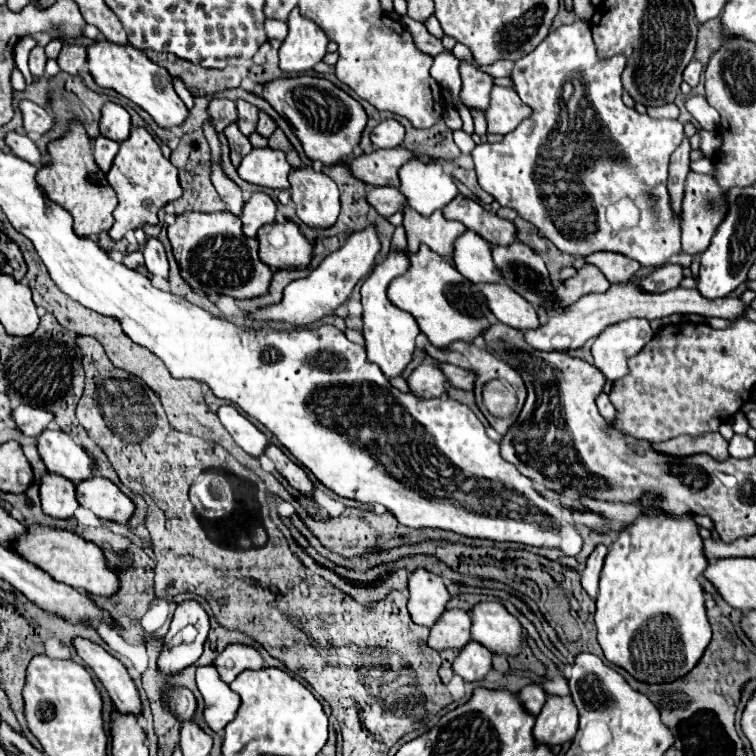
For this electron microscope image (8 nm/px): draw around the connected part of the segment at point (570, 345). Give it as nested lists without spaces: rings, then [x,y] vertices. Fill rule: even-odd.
[[[616,282],[602,294],[588,294],[582,296],[576,304],[572,304],[566,312],[556,312],[548,316],[548,322],[536,330],[526,330],[524,340],[542,352],[568,352],[584,346],[586,340],[598,336],[606,324],[614,324],[628,318],[664,318],[670,314],[702,314],[702,316],[718,316],[736,320],[742,316],[746,304],[738,298],[704,298],[698,290],[688,288],[674,288],[668,292],[646,292],[638,286],[638,282]]]

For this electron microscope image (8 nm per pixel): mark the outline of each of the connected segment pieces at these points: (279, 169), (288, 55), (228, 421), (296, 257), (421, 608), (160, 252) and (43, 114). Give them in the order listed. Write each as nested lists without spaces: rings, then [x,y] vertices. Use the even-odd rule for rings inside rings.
[[[252,148],[248,156],[242,158],[238,166],[240,178],[246,182],[266,186],[266,188],[290,188],[288,174],[290,164],[282,150],[272,148]]]
[[[298,12],[288,18],[288,38],[282,42],[280,68],[286,74],[300,74],[312,70],[328,52],[328,38],[316,24],[304,20]]]
[[[232,404],[220,406],[218,408],[218,418],[224,424],[224,428],[232,434],[234,442],[244,452],[248,452],[254,458],[258,458],[264,452],[264,448],[268,444],[266,436],[244,414],[240,414],[236,406],[232,406]]]
[[[274,222],[272,226],[260,228],[260,258],[272,270],[284,268],[306,268],[312,260],[314,246],[304,238],[294,222]]]
[[[416,568],[408,578],[408,612],[416,624],[432,626],[440,612],[446,610],[450,594],[440,580],[440,576],[428,572],[426,568]]]
[[[148,238],[146,244],[144,244],[144,250],[142,250],[144,258],[146,258],[146,268],[156,274],[156,276],[162,276],[166,278],[168,276],[168,260],[166,260],[166,252],[164,252],[164,246],[158,238]]]
[[[20,100],[18,110],[22,114],[22,124],[24,124],[26,132],[44,134],[44,132],[50,130],[52,116],[42,106],[38,106],[38,104],[30,102],[30,100]]]

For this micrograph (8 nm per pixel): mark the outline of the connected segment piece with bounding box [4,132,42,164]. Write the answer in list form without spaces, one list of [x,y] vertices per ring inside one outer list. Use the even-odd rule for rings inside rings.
[[[8,132],[8,134],[6,134],[6,138],[4,138],[4,142],[10,146],[10,150],[12,150],[16,156],[20,156],[20,158],[24,158],[24,160],[28,160],[28,162],[32,162],[32,164],[42,162],[42,156],[40,156],[40,152],[38,152],[36,144],[34,144],[26,134]]]

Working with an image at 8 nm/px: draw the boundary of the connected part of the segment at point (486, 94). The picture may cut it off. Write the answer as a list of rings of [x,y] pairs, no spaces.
[[[460,60],[460,76],[462,76],[462,92],[460,98],[468,108],[486,110],[490,104],[490,92],[494,88],[494,76],[478,70],[466,60]]]

